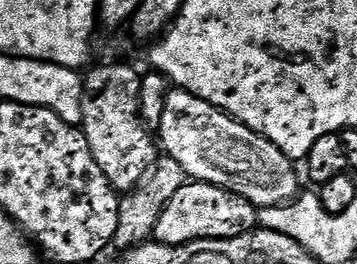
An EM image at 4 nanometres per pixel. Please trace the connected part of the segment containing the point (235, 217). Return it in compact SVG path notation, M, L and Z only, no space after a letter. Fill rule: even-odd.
M192 181L181 187L178 195L174 195L174 199L170 199L170 203L166 203L166 207L160 212L154 237L161 245L184 245L188 241L221 241L243 233L251 233L253 229L257 228L257 225L257 206L251 205L246 199L217 185L207 185L204 181Z

